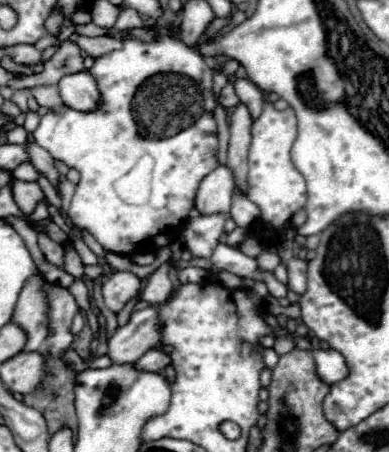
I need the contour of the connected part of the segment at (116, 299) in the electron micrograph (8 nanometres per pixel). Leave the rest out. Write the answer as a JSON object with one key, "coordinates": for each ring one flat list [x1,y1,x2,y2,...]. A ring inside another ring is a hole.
{"coordinates":[[115,272,105,284,103,284,103,302,111,312,121,312,123,306,137,298,143,288,143,282,131,274,131,272]]}

